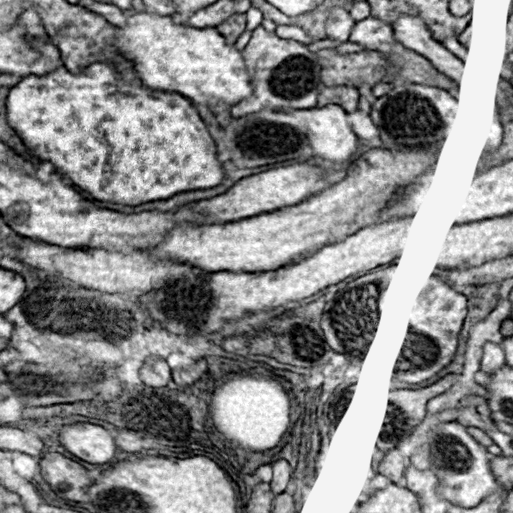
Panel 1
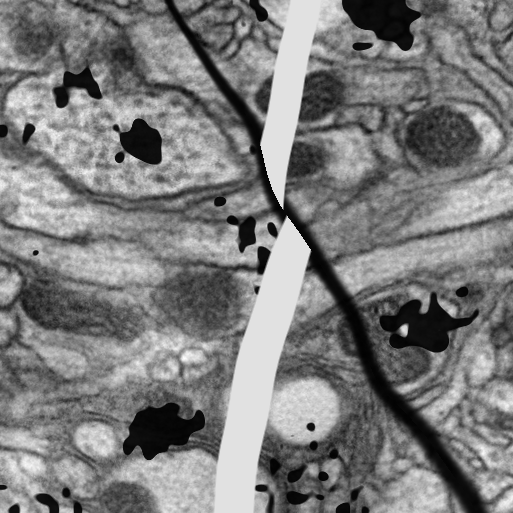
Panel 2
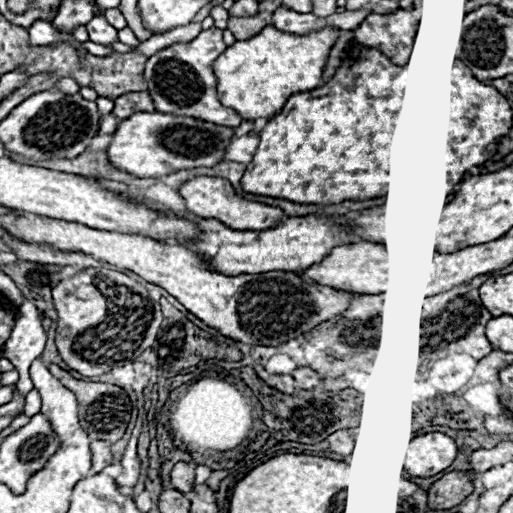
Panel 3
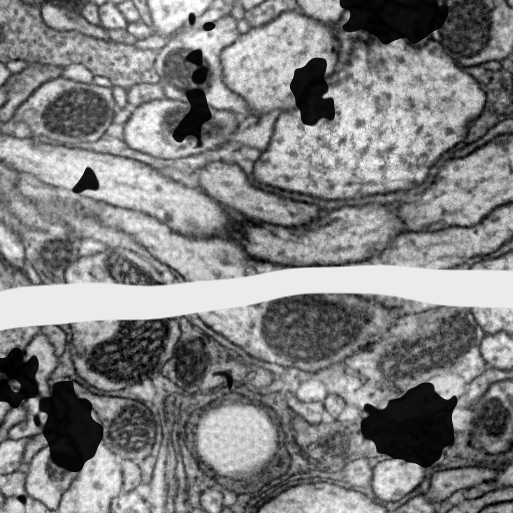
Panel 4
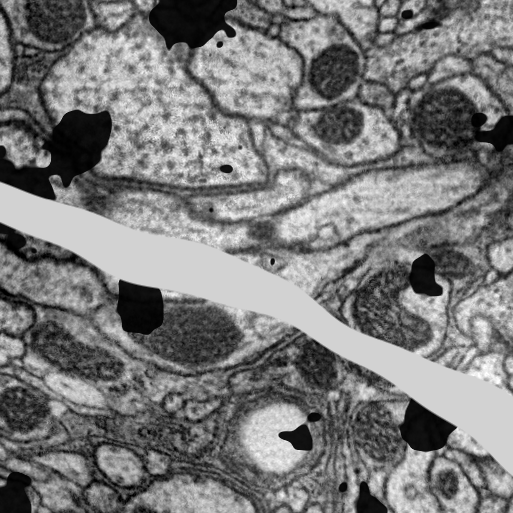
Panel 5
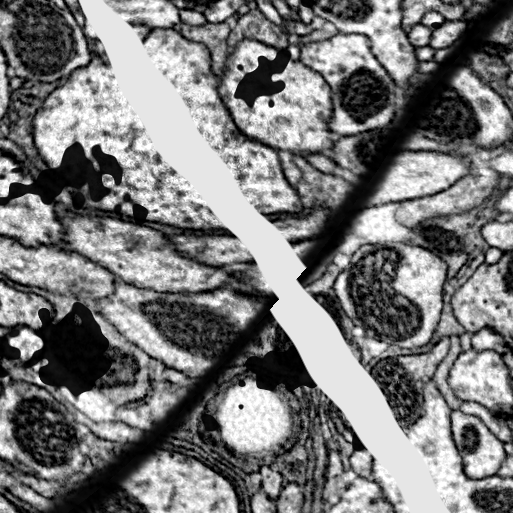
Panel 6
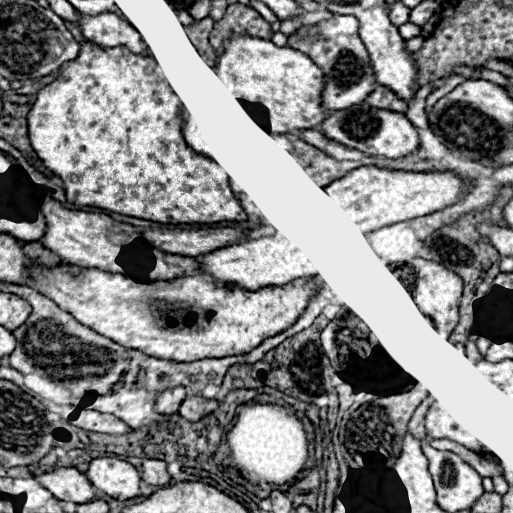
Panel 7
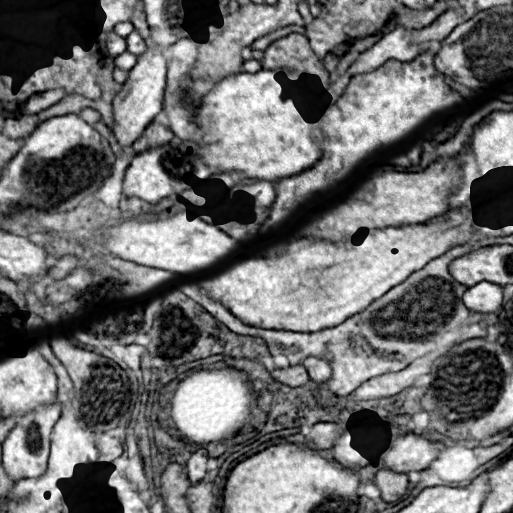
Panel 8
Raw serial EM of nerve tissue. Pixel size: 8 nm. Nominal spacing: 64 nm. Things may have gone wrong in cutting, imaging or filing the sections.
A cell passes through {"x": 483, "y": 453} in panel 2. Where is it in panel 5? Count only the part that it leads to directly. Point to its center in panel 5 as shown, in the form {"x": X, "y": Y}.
{"x": 499, "y": 480}

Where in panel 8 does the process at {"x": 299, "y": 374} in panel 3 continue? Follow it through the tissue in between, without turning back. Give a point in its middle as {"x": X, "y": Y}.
{"x": 319, "y": 372}

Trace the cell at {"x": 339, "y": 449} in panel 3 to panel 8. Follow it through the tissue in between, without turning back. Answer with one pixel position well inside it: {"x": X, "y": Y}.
{"x": 322, "y": 434}

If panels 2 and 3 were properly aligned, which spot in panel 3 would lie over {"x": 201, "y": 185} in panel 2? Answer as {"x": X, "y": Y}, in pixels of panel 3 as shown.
{"x": 274, "y": 190}

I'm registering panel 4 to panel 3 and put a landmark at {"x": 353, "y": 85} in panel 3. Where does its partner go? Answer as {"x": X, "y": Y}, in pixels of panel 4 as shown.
{"x": 376, "y": 73}

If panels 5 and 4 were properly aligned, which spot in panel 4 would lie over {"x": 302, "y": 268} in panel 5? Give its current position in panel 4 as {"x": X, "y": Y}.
{"x": 216, "y": 267}

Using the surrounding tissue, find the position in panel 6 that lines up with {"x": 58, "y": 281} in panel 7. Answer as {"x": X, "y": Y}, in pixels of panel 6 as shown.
{"x": 79, "y": 280}

